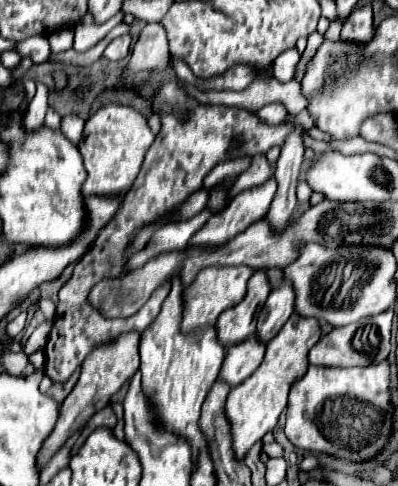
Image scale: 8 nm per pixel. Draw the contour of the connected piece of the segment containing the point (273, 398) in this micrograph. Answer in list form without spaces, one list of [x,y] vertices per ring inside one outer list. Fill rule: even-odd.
[[[293,312],[285,326],[277,332],[277,336],[267,342],[265,360],[261,362],[261,366],[245,382],[231,388],[225,404],[225,414],[231,424],[233,450],[237,460],[243,460],[247,450],[277,426],[277,420],[287,406],[289,390],[293,382],[297,382],[297,378],[307,372],[307,354],[321,336],[323,334],[317,318],[301,318],[297,312]]]

